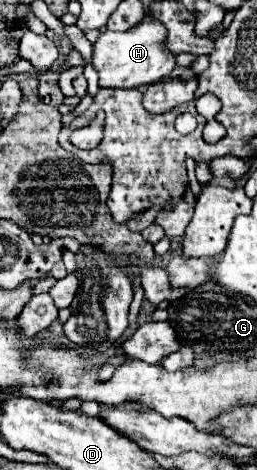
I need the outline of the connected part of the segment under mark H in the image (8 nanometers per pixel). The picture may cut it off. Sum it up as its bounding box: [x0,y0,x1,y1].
[92,18,174,88]

